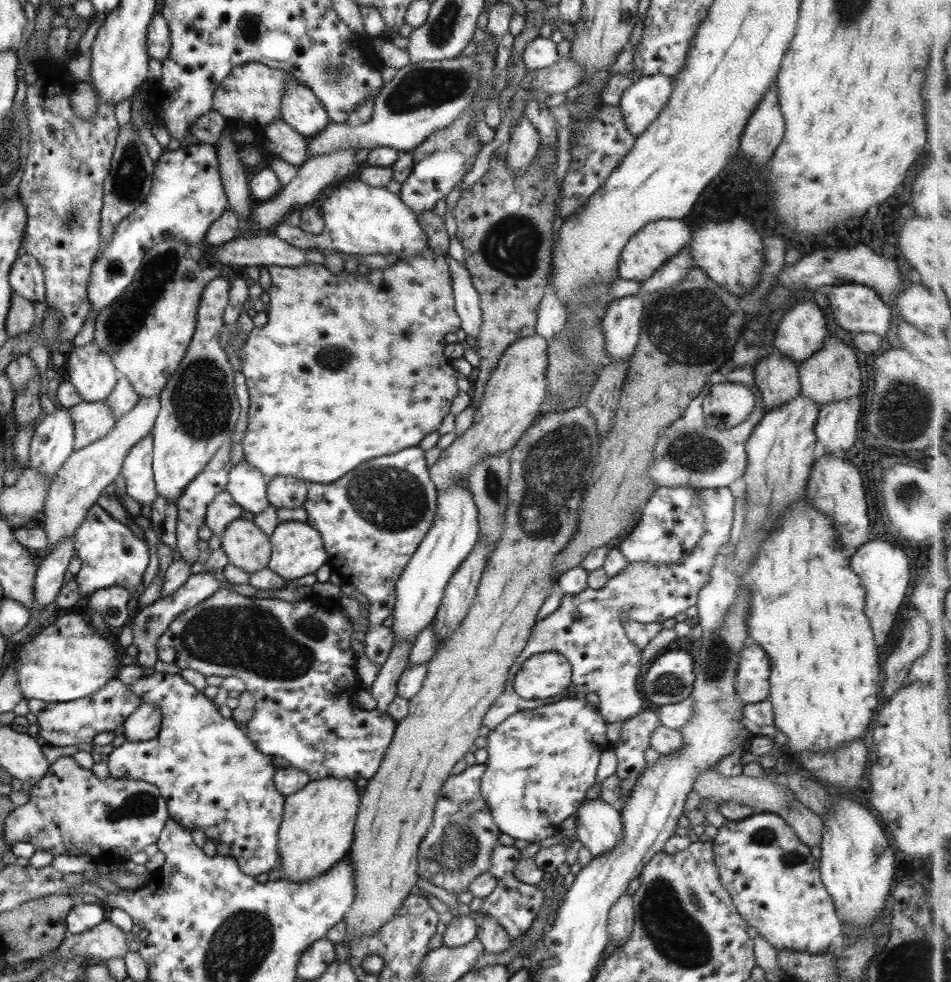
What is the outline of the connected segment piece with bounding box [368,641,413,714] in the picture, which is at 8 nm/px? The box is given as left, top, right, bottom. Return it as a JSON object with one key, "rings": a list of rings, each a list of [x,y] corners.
{"rings":[[[401,641],[397,645],[393,644],[387,659],[383,661],[381,669],[377,671],[376,678],[368,692],[376,702],[374,713],[387,714],[387,705],[396,697],[396,684],[407,665],[409,648],[412,644],[413,641]]]}

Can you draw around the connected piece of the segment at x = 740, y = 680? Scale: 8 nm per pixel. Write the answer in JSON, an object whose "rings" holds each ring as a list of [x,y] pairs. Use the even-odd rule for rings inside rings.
{"rings":[[[752,641],[740,651],[735,673],[735,696],[743,704],[768,699],[770,662],[767,654]]]}

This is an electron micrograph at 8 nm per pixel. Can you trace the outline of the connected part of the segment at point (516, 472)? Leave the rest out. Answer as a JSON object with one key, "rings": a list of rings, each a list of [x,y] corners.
{"rings":[[[584,405],[573,406],[565,411],[559,410],[558,412],[543,412],[539,416],[538,420],[535,421],[529,428],[523,431],[523,434],[519,437],[515,446],[510,449],[510,468],[508,484],[506,487],[506,504],[504,513],[504,526],[501,532],[500,538],[497,541],[497,546],[493,549],[491,557],[488,558],[488,562],[483,569],[483,574],[481,575],[479,584],[476,589],[476,596],[473,605],[470,606],[467,611],[467,615],[463,618],[463,622],[459,623],[459,627],[451,633],[451,637],[445,641],[443,649],[439,649],[437,653],[433,655],[426,662],[426,674],[419,690],[408,700],[408,711],[407,714],[396,722],[394,734],[389,743],[389,746],[385,749],[385,754],[375,774],[369,779],[367,779],[367,784],[365,785],[365,790],[363,794],[359,796],[359,808],[358,816],[355,818],[354,829],[352,832],[353,842],[348,850],[347,857],[351,859],[351,877],[353,877],[353,883],[355,883],[355,896],[353,896],[353,902],[351,902],[349,908],[345,911],[342,916],[342,920],[345,922],[345,937],[341,939],[341,942],[334,944],[334,959],[339,962],[349,961],[349,947],[348,943],[353,938],[360,938],[360,936],[370,934],[371,931],[375,931],[383,924],[387,923],[393,913],[401,906],[403,899],[409,895],[409,890],[412,886],[415,886],[417,882],[417,846],[424,834],[427,834],[427,829],[431,826],[433,808],[437,794],[439,794],[439,788],[442,786],[443,782],[449,778],[451,775],[452,766],[461,758],[463,754],[468,752],[469,746],[473,744],[473,741],[479,737],[479,728],[481,728],[482,720],[487,709],[491,706],[491,703],[504,691],[505,683],[507,680],[507,675],[509,672],[509,667],[513,664],[513,661],[520,658],[520,652],[523,650],[527,639],[529,639],[529,633],[531,627],[535,624],[535,615],[540,606],[543,606],[544,600],[551,593],[551,588],[555,586],[555,577],[551,576],[553,574],[553,558],[557,556],[559,550],[563,550],[563,546],[567,542],[571,541],[573,534],[576,532],[578,521],[579,521],[579,508],[583,496],[583,488],[591,477],[591,472],[595,467],[596,460],[598,458],[597,448],[599,446],[599,438],[597,436],[598,432],[596,430],[595,421],[591,414],[587,412]]]}

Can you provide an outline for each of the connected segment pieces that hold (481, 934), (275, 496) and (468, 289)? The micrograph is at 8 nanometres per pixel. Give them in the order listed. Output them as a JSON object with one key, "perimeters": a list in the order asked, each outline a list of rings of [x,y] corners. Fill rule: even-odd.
{"perimeters":[[[[471,913],[471,917],[477,925],[475,942],[482,946],[485,953],[497,955],[507,950],[510,946],[510,939],[493,918],[479,916],[476,913]]],[[[289,476],[270,478],[266,498],[275,509],[303,507],[308,490],[307,482]]],[[[446,256],[446,262],[452,282],[454,309],[460,320],[460,328],[467,336],[477,340],[477,333],[481,327],[479,295],[471,284],[469,271],[449,256]]]]}

